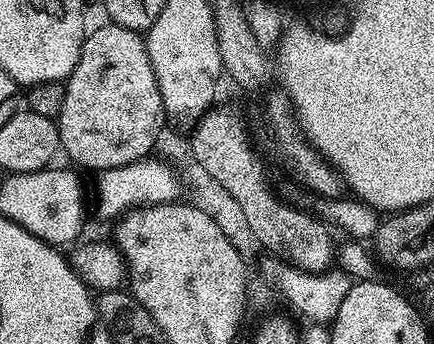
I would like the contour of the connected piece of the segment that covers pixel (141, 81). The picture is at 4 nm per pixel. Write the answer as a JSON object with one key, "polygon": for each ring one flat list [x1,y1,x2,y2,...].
{"polygon":[[116,24,90,29,79,52,79,60,65,82,63,112,55,119,61,137,61,150,85,170,100,172,148,159,154,153,157,137,166,125,165,109,155,72,151,68,145,39,136,30]]}

